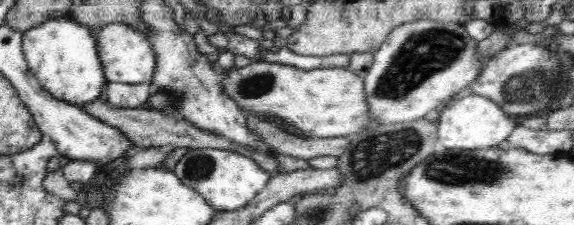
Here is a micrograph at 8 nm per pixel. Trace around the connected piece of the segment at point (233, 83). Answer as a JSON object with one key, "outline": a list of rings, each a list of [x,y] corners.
{"outline":[[[252,62],[242,68],[224,73],[224,92],[233,98],[243,112],[265,117],[276,117],[292,125],[303,137],[348,136],[372,125],[369,106],[365,102],[364,78],[355,75],[349,67],[314,68],[303,70],[294,66],[271,62]]]}

